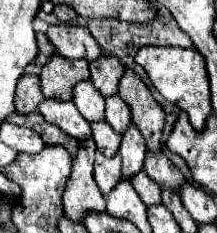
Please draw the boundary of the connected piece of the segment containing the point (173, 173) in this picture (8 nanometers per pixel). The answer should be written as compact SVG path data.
M147 151L147 155L145 155L145 171L163 189L177 191L185 183L185 177L181 175L181 171L161 151L157 151L157 153Z

